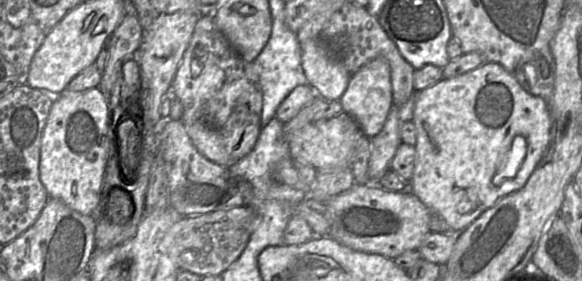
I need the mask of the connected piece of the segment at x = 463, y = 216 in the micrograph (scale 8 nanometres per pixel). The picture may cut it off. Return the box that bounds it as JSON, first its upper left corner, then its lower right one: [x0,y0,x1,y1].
[409,62,551,232]

